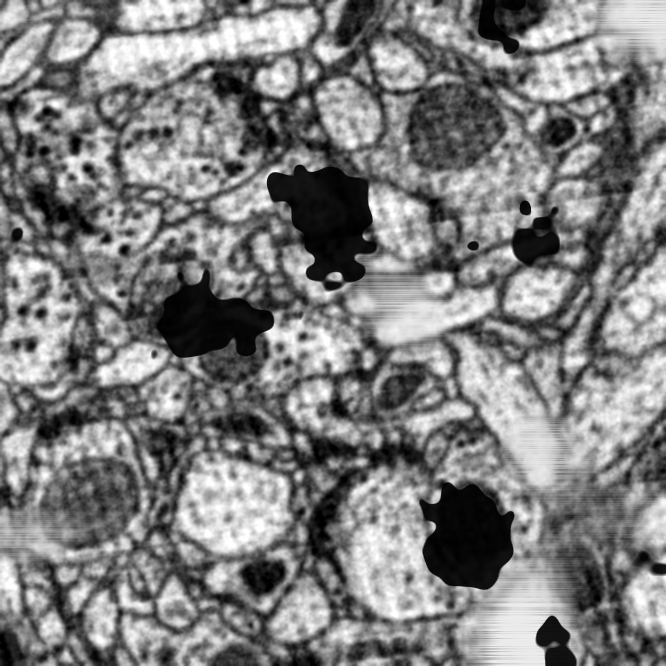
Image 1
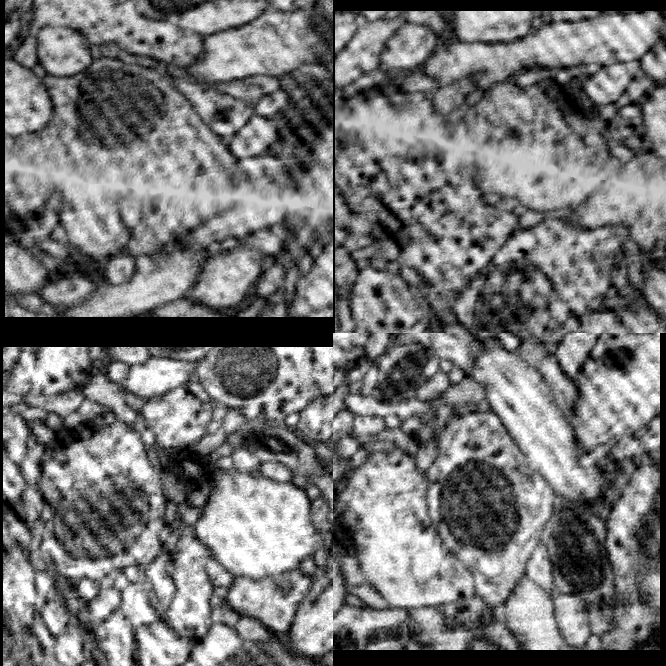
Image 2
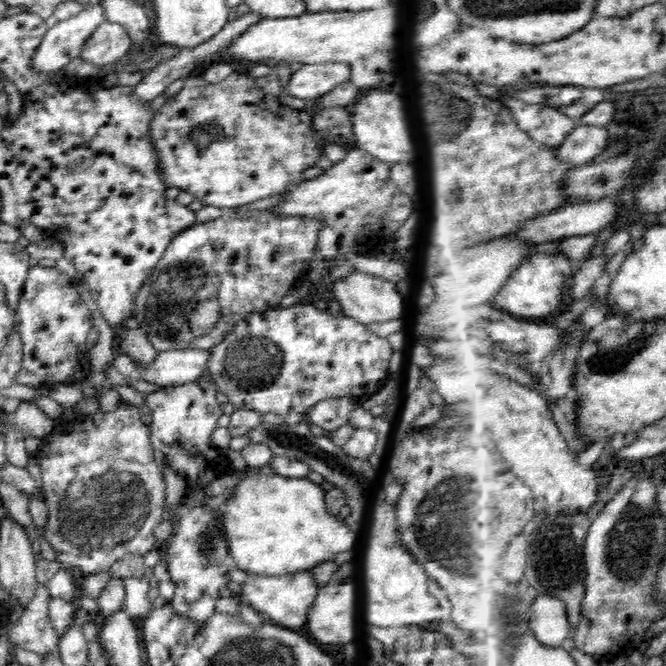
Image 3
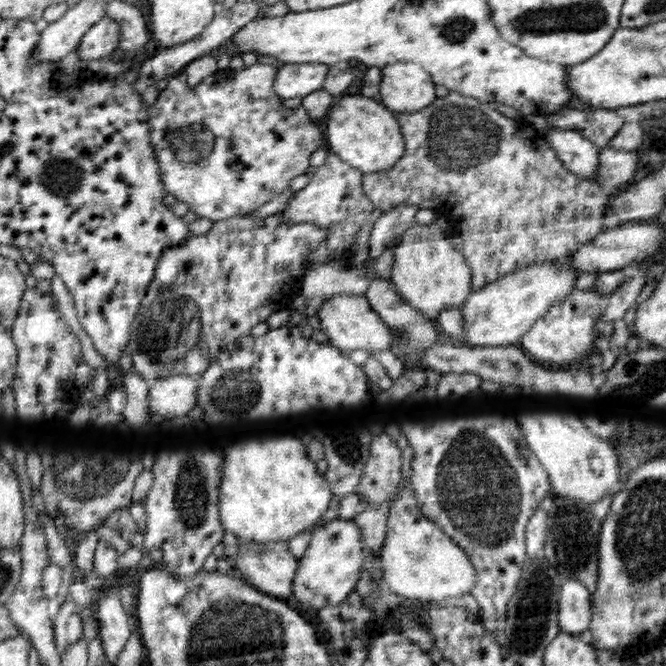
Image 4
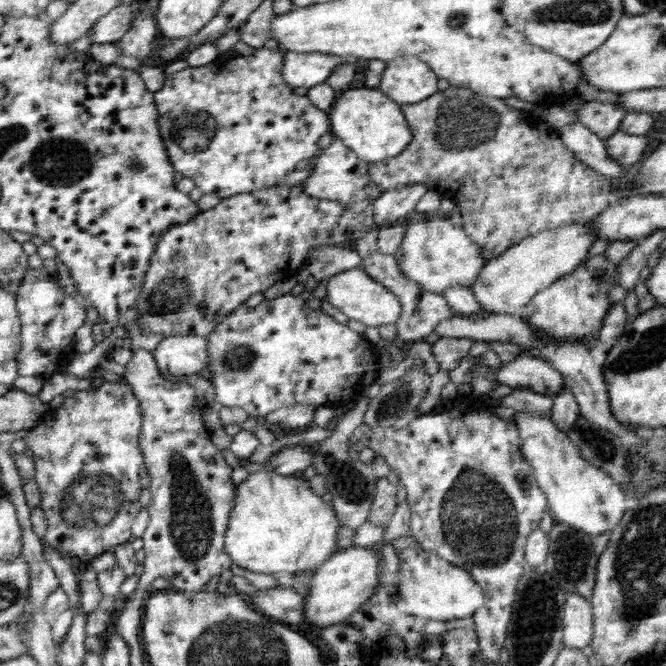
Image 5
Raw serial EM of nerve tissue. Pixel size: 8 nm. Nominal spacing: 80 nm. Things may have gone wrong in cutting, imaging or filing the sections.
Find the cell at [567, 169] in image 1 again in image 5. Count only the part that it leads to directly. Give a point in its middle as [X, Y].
[626, 149]

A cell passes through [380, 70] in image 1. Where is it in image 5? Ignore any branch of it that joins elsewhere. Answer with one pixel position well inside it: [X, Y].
[406, 80]

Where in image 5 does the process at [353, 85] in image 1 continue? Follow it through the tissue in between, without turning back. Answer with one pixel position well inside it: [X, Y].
[374, 127]

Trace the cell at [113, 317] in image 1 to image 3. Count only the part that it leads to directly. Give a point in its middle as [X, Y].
[134, 343]

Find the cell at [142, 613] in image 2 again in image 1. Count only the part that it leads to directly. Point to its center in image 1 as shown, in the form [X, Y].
[129, 601]

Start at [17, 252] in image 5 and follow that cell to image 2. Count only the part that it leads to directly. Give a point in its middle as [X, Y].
[343, 270]

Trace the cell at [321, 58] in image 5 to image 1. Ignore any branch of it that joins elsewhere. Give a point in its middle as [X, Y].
[275, 82]

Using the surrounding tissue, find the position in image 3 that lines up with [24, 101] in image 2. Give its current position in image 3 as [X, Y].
[397, 129]

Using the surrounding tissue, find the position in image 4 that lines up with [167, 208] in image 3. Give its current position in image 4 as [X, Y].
[154, 221]

